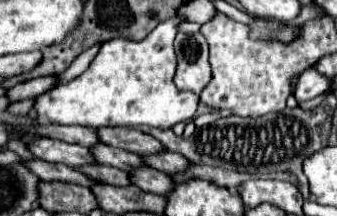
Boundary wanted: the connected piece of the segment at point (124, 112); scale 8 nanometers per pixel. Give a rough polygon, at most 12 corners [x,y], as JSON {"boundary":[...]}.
{"boundary":[[174,37],[106,41],[74,81],[36,99],[40,123],[172,129]]}

